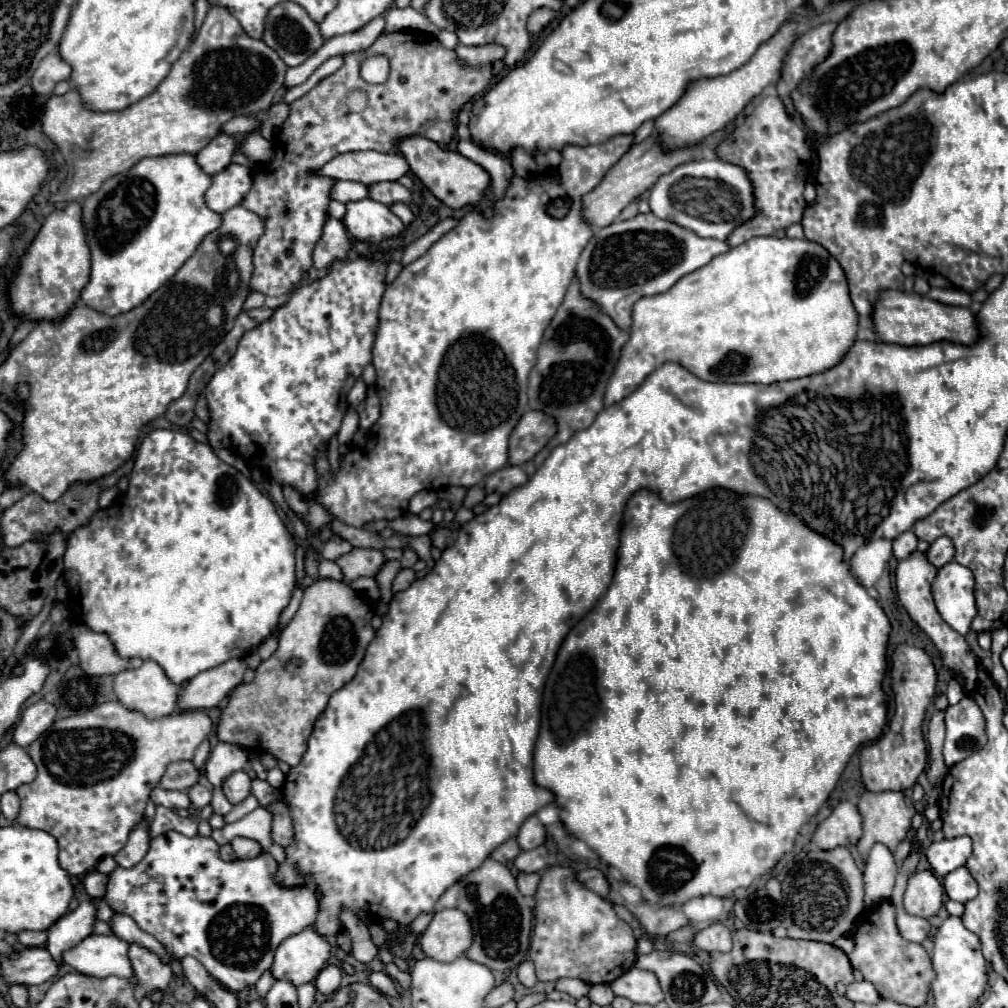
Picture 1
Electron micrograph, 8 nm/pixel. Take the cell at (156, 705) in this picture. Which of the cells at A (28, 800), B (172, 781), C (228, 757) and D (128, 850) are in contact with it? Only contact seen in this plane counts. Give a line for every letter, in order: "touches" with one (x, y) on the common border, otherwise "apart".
A: touches (143, 712)
B: apart
C: apart
D: apart

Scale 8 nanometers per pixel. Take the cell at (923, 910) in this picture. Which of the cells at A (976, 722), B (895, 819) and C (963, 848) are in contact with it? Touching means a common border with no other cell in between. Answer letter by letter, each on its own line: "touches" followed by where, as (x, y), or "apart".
A: apart
B: apart
C: touches (935, 874)

